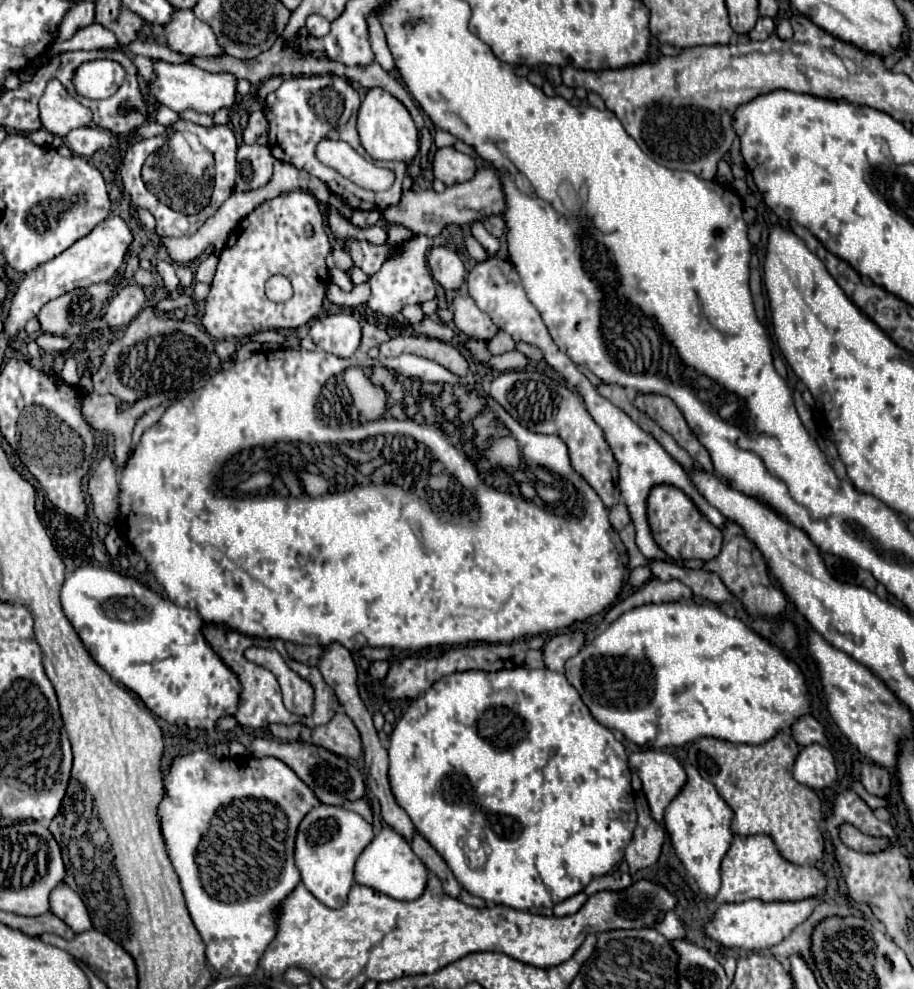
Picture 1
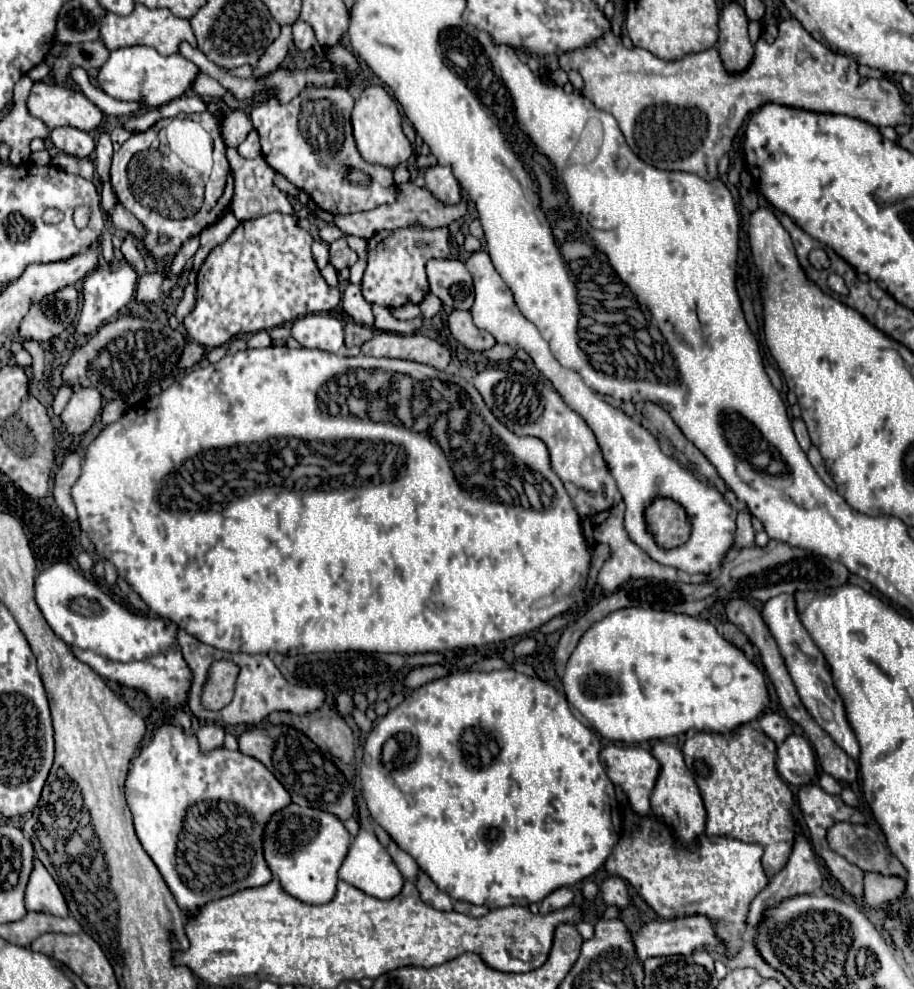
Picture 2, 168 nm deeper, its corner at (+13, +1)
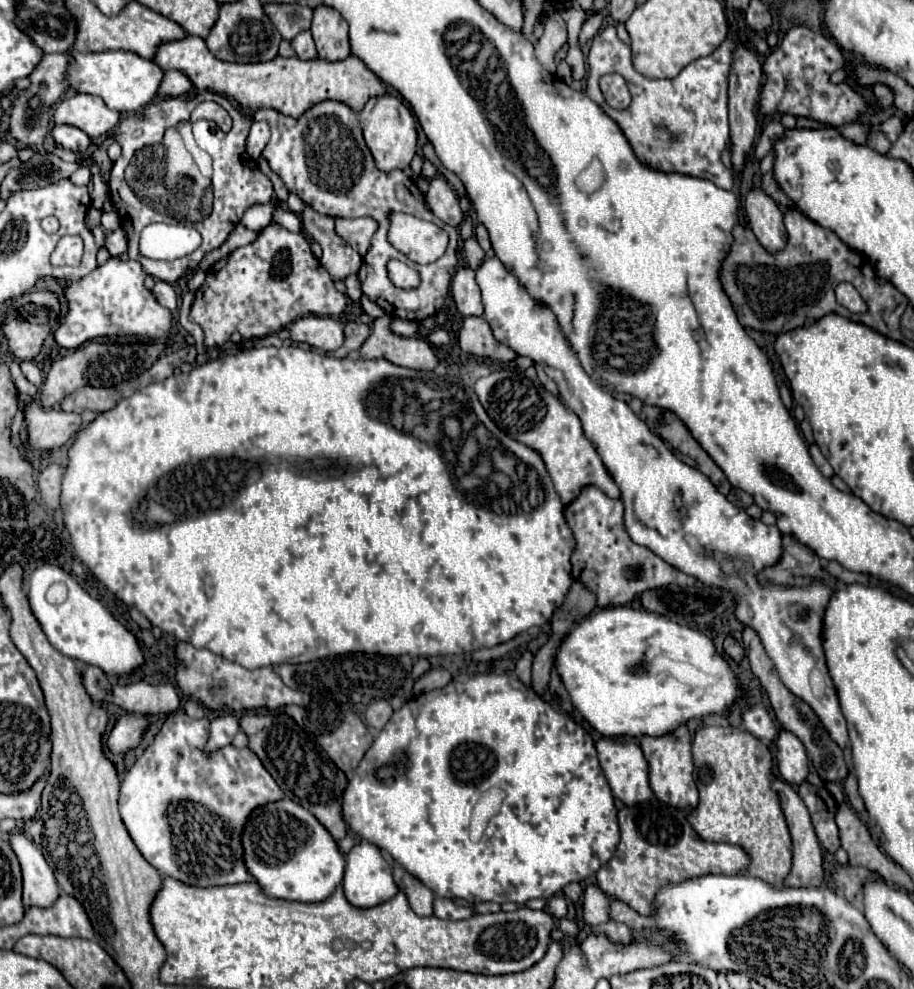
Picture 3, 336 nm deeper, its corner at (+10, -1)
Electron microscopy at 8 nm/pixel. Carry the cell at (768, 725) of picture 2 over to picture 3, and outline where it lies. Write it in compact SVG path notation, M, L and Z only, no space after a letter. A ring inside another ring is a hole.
M756 705L756 707L748 709L742 715L742 721L744 721L746 731L750 731L752 735L756 735L758 739L772 741L778 735L778 729L774 727L774 721L772 721L770 713L762 705Z

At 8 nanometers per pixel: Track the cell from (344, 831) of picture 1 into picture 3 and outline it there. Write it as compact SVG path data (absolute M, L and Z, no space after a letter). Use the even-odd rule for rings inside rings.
M282 799L258 807L244 829L244 861L268 897L318 903L342 883L346 859L336 839L298 803Z

